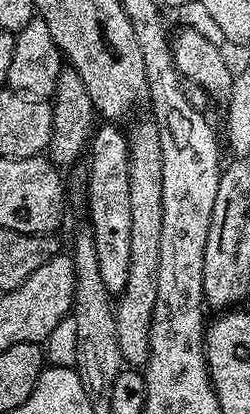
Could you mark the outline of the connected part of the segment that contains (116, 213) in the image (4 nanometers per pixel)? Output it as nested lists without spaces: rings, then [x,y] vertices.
[[[103,123],[96,128],[93,134],[93,140],[89,146],[89,158],[91,157],[91,174],[87,177],[87,209],[91,212],[91,226],[89,232],[95,239],[97,247],[97,264],[101,267],[101,279],[105,287],[112,295],[118,295],[125,291],[125,282],[129,280],[129,151],[127,150],[126,132],[115,123]]]

